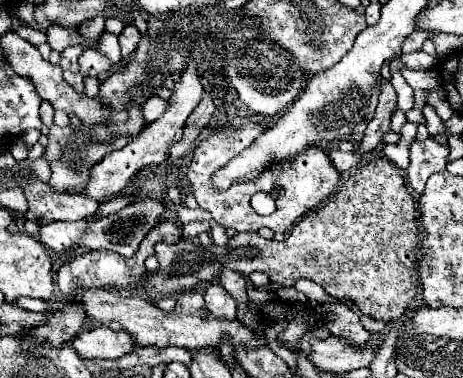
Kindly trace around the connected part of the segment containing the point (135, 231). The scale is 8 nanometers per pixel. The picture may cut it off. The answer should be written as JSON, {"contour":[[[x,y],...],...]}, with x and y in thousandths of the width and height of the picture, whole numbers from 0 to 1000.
{"contour":[[[315,524],[302,534],[289,534],[272,550],[263,550],[251,566],[212,577],[212,582],[173,582],[173,587],[108,587],[86,598],[82,635],[121,661],[121,667],[147,667],[156,656],[186,656],[186,661],[242,661],[255,667],[268,683],[281,683],[294,672],[302,640],[311,624],[350,582],[350,566],[359,556],[359,540],[333,524]]]}

